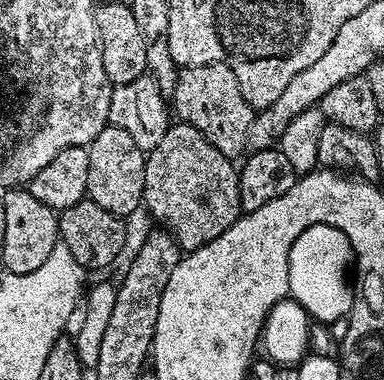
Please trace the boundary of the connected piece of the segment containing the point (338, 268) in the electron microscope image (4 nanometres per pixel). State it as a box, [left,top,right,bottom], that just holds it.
[284,222,356,324]

